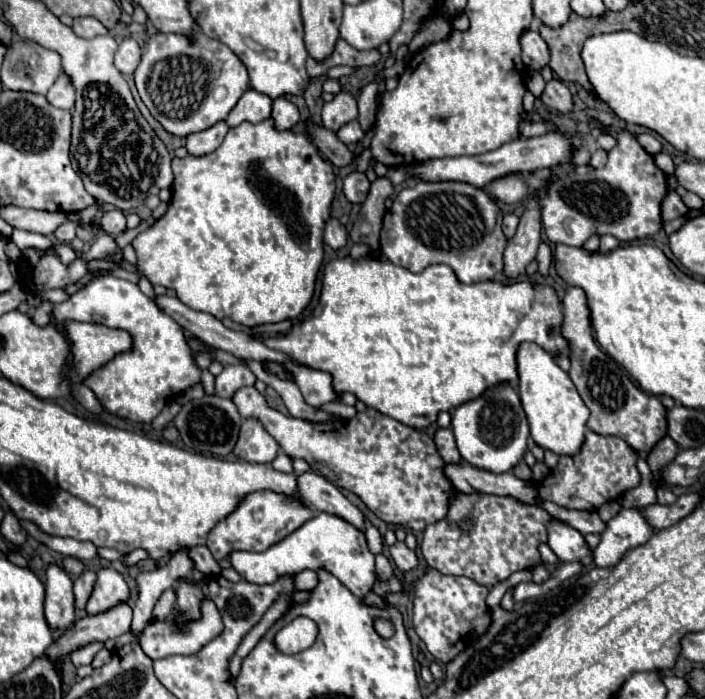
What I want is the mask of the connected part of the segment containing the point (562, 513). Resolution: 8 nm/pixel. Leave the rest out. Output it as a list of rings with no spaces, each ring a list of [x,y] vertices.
[[[543,501],[541,505],[553,517],[563,519],[565,523],[569,523],[573,529],[577,529],[583,535],[587,535],[587,533],[599,533],[601,535],[607,529],[607,523],[601,521],[597,511],[571,511],[565,507],[557,507],[555,503],[549,503],[549,501]]]

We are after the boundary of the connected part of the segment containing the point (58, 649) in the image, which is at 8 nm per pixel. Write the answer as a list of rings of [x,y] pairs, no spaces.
[[[121,603],[105,613],[87,615],[79,619],[71,629],[67,629],[59,639],[53,641],[51,647],[43,653],[53,663],[61,665],[63,657],[71,655],[73,651],[89,645],[89,643],[105,643],[129,631],[133,611],[127,603]]]

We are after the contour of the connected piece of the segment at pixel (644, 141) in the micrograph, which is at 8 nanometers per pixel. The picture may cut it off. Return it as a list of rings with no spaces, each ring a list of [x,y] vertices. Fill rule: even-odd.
[[[635,133],[635,139],[639,139],[639,145],[649,153],[649,155],[655,155],[661,151],[661,143],[649,135],[649,133]]]

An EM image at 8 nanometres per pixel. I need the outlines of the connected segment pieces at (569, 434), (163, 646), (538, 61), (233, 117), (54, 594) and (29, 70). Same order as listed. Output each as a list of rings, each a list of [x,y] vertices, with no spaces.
[[[521,343],[517,349],[517,373],[519,373],[519,397],[529,419],[533,441],[559,455],[573,455],[581,449],[587,429],[589,411],[579,397],[569,373],[565,373],[549,351],[537,343]]]
[[[205,595],[205,599],[201,601],[201,617],[195,619],[195,621],[187,621],[183,625],[177,625],[169,619],[165,621],[159,621],[159,619],[153,619],[141,633],[139,637],[139,645],[143,647],[143,653],[151,659],[163,659],[163,657],[169,657],[169,655],[193,655],[197,651],[201,651],[211,639],[215,639],[219,633],[223,631],[223,621],[221,621],[221,615],[217,613],[217,607],[215,603]]]
[[[529,27],[527,31],[523,31],[523,35],[519,37],[519,43],[521,43],[521,59],[529,69],[541,71],[541,67],[549,63],[547,43],[541,39],[535,27]]]
[[[247,89],[237,101],[237,105],[231,109],[225,121],[229,127],[237,127],[243,121],[259,123],[271,115],[271,103],[273,101],[269,95],[263,95],[255,89]]]
[[[51,565],[47,569],[45,581],[45,619],[51,629],[67,629],[75,621],[75,599],[73,599],[73,581],[69,575]]]
[[[15,41],[7,47],[1,81],[11,91],[31,91],[45,95],[61,75],[59,53],[31,41]]]

